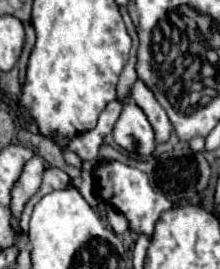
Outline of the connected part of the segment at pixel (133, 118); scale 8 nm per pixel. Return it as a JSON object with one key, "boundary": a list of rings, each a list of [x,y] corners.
{"boundary":[[[135,102],[123,106],[123,112],[113,128],[113,138],[121,148],[133,154],[147,156],[155,150],[155,132]]]}

